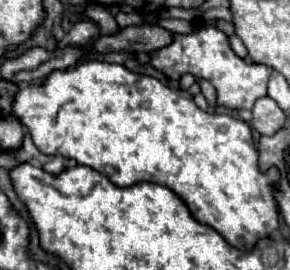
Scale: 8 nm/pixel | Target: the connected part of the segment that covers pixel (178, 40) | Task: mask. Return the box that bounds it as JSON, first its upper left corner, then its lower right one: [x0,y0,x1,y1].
[150,21,272,109]

